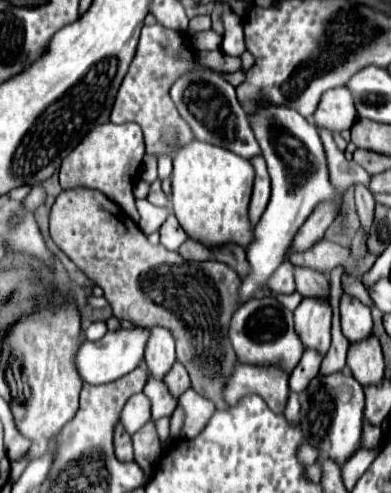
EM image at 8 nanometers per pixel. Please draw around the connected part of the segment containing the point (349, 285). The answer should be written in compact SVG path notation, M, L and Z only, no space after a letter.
M344 273L342 275L341 283L345 293L354 298L358 298L358 300L364 302L368 308L374 308L374 302L372 302L368 290L364 288L364 284L361 281L350 278L349 276L346 276L346 273Z

